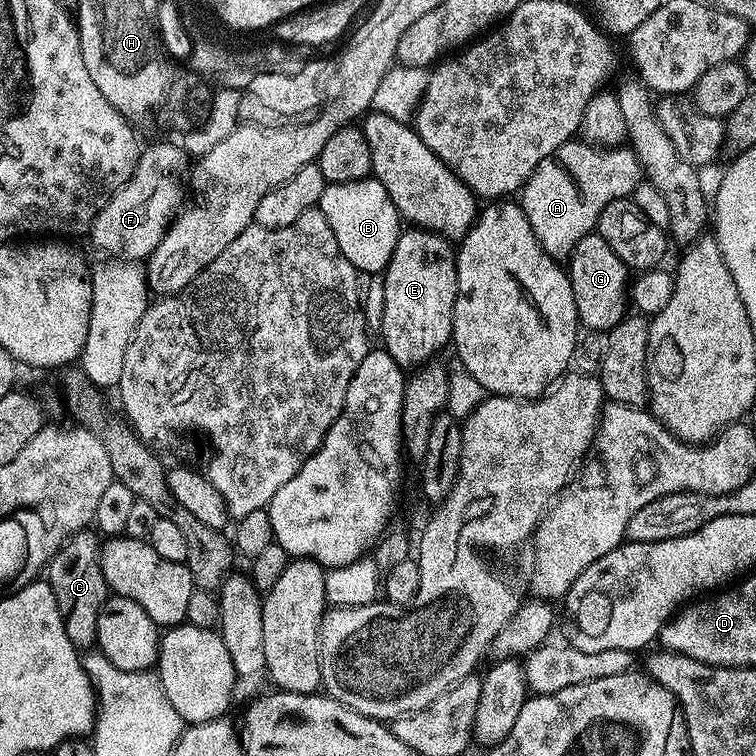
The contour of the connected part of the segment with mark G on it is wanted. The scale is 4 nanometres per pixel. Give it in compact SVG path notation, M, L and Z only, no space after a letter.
M599 234L582 238L582 242L578 242L578 246L572 252L566 271L568 279L572 281L574 302L583 327L607 334L614 326L623 322L630 308L630 269L610 248L610 242L606 242L606 238Z

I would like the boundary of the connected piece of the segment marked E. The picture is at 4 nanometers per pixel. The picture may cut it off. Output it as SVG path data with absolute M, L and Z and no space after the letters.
M401 231L394 246L394 254L382 275L385 280L385 310L378 329L379 335L384 335L382 347L401 368L411 370L440 354L436 352L442 351L444 343L447 345L452 339L452 315L456 301L456 258L453 245L434 232Z

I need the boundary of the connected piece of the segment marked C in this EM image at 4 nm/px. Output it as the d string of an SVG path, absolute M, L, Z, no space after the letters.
M92 530L74 532L67 542L48 561L46 579L54 590L54 602L58 602L58 614L66 626L66 638L77 650L88 650L96 643L98 614L110 589L100 570L101 541L96 541L97 533Z

